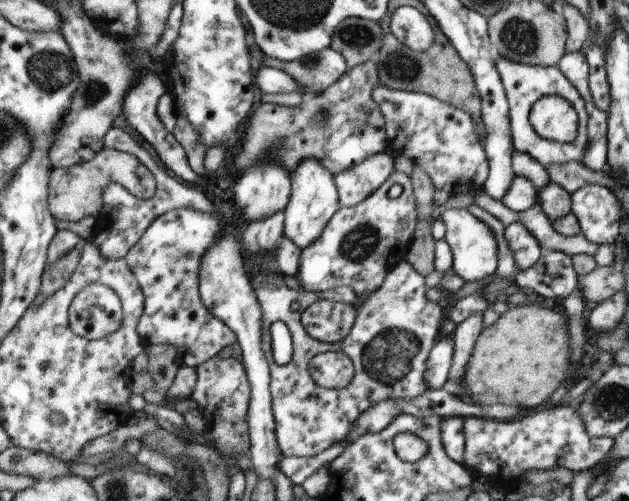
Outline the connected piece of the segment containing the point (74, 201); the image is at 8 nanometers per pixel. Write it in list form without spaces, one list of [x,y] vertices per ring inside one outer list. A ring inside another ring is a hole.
[[[104,147],[92,160],[67,168],[57,168],[51,173],[51,213],[56,219],[63,221],[81,221],[85,215],[95,218],[103,211],[104,191],[111,184],[117,183],[137,199],[148,200],[156,194],[156,177],[138,157],[118,149]]]

